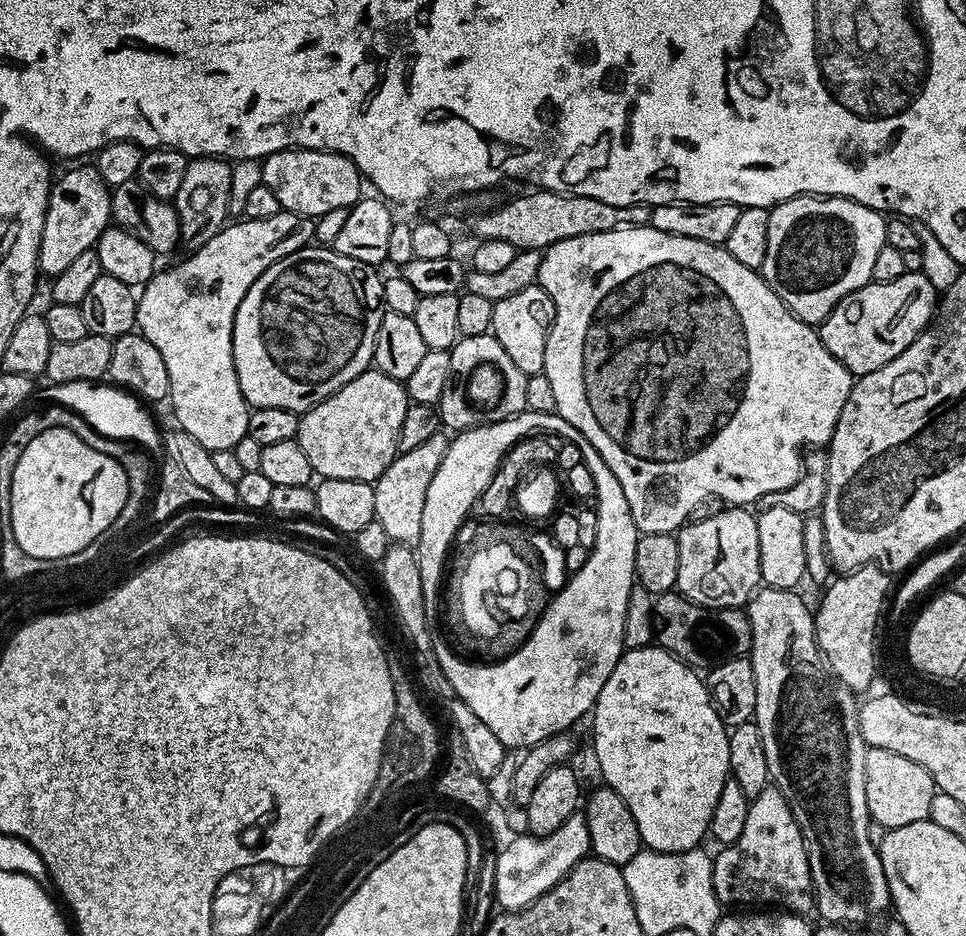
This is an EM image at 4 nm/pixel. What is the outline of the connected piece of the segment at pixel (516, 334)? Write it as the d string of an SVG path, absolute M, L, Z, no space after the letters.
M533 286L518 290L518 294L510 294L510 298L495 301L491 335L502 342L502 350L510 354L518 370L522 370L527 377L533 376L544 370L548 331L552 329L555 317L556 307L544 288Z

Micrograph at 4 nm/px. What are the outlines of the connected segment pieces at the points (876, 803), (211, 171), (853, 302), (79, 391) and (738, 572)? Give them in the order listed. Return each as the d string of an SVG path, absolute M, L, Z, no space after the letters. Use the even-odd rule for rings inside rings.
M869 748L866 754L866 806L869 817L882 822L885 830L928 819L930 802L934 802L937 790L934 778L930 778L918 762L910 762L910 758L902 758L902 754L890 750Z
M198 156L189 159L186 175L182 178L182 186L178 186L178 194L174 201L183 247L188 247L188 250L200 248L229 223L231 177L232 164L218 156Z
M908 272L902 278L894 278L894 282L889 284L869 282L865 288L846 294L846 298L839 300L823 324L819 325L818 331L826 350L830 350L830 354L834 354L834 358L838 358L838 362L842 362L842 366L846 366L848 372L853 374L873 372L878 370L881 364L889 364L895 356L902 354L906 346L910 346L910 342L919 338L933 319L937 307L937 290L934 286L930 286L924 273Z
M66 382L65 384L48 384L45 387L45 401L60 404L63 408L76 412L94 430L106 434L115 440L126 440L141 448L149 454L155 454L162 448L162 432L156 429L152 416L147 412L145 405L133 393L119 387L109 386L104 382Z
M727 506L721 513L684 525L675 533L678 542L678 578L675 591L699 604L705 610L744 608L761 587L760 555L758 554L758 526L756 516L747 507Z

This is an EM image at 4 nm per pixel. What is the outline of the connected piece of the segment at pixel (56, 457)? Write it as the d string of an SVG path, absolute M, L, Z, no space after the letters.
M65 428L42 430L22 450L14 466L10 490L10 522L18 546L31 558L66 558L102 536L126 506L126 470L110 454L86 446L78 434Z

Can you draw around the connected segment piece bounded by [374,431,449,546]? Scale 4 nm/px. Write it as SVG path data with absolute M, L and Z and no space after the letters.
M443 431L435 432L426 442L414 446L414 450L400 452L386 466L386 470L374 482L374 514L382 522L389 541L394 544L415 546L422 534L422 509L426 506L426 490L430 481L438 474L442 458L446 458L449 437Z

